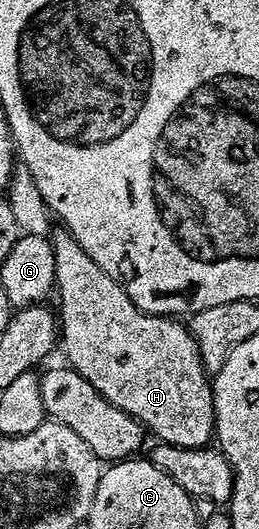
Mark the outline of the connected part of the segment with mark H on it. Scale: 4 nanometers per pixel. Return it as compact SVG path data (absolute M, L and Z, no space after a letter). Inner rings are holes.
M58 227L55 233L49 234L50 245L54 248L54 283L56 286L56 294L58 293L58 301L62 304L62 349L66 352L69 368L78 370L81 377L88 379L93 386L96 386L108 400L119 406L126 413L142 422L147 430L150 429L159 437L159 442L165 443L170 447L180 449L200 449L211 444L212 438L215 436L214 431L214 390L211 382L208 380L207 366L203 365L200 360L200 352L198 342L191 335L189 328L185 324L181 325L178 321L173 321L170 317L153 317L150 313L145 313L142 309L137 309L135 298L129 297L126 290L109 277L100 266L95 263L84 251L84 247L80 247L80 243L76 243L76 239L65 228Z

